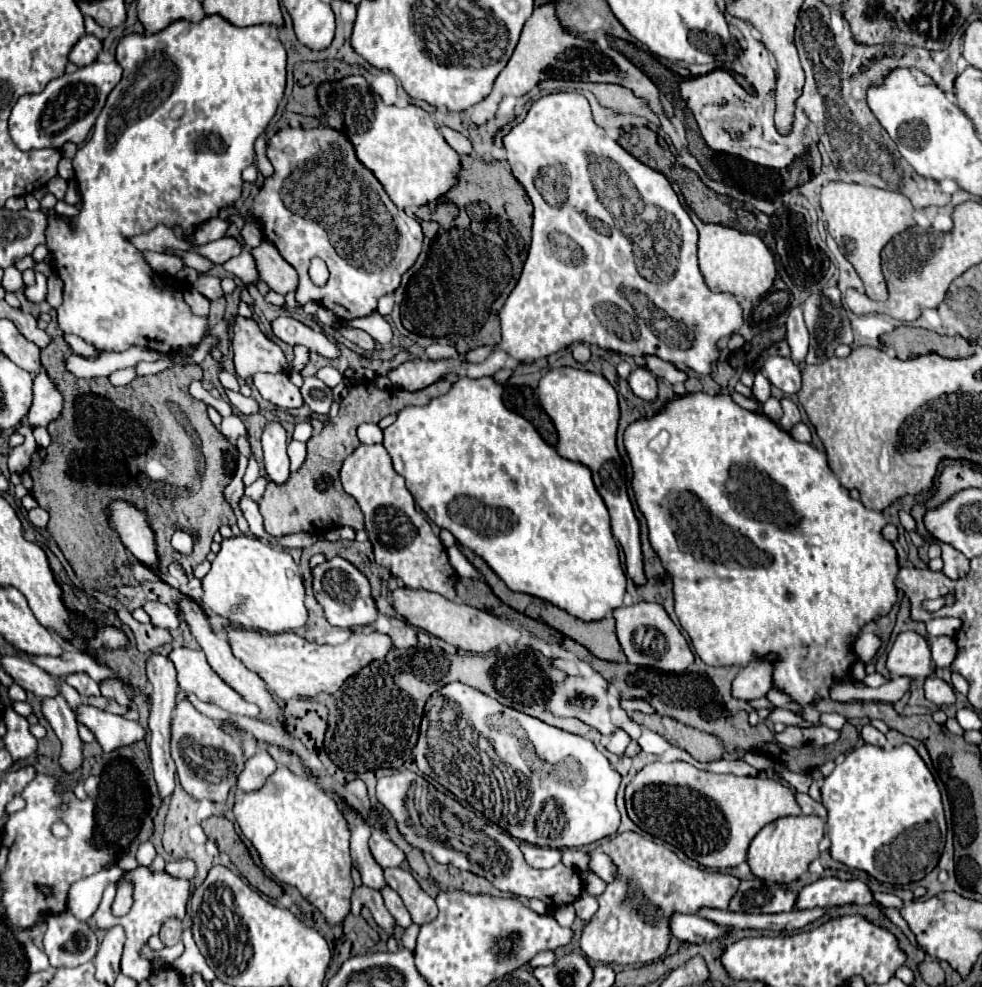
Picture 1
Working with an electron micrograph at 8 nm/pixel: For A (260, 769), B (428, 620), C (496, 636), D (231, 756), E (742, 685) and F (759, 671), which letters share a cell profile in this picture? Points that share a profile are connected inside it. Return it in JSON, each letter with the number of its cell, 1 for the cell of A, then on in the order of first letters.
{"A":1,"B":2,"C":2,"D":3,"E":4,"F":4}

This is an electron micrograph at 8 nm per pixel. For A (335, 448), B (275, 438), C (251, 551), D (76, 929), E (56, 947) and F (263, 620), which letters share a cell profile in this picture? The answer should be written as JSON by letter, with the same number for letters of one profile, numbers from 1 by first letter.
{"A":1,"B":2,"C":3,"D":4,"E":4,"F":3}

